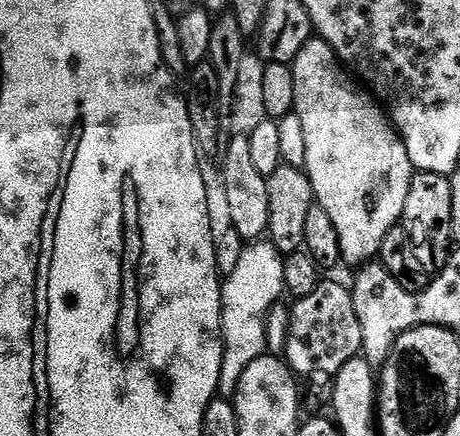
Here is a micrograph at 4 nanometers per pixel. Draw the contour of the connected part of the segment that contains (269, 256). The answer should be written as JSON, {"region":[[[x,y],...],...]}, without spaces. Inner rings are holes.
{"region":[[[263,243],[258,247],[247,247],[235,261],[231,274],[226,274],[223,287],[223,358],[219,376],[218,396],[234,398],[241,383],[241,375],[257,358],[264,356],[267,349],[267,321],[263,316],[275,305],[275,300],[284,296],[284,258],[274,245]]]}

